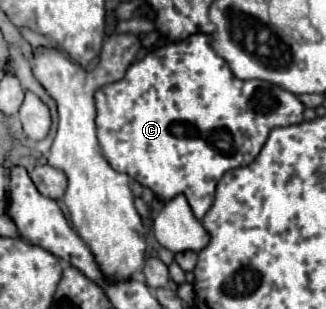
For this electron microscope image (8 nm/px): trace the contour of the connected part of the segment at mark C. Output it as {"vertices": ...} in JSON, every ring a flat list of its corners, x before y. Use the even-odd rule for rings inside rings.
{"vertices":[[202,32,152,50,142,60,134,62,122,80,96,92,96,108,98,140,112,168,118,172,138,172,136,180,164,202,184,194,198,220,210,210,222,174,232,168,248,166,262,150,272,128,300,124,304,112,304,104,298,96,280,86,260,80,250,80,240,86,240,80,230,72,226,60,214,52,212,36]]}

